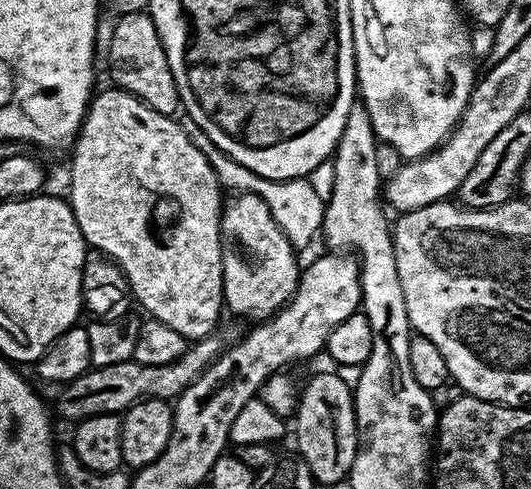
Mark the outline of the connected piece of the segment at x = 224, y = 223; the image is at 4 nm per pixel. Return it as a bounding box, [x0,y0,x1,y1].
[219,192,301,322]

